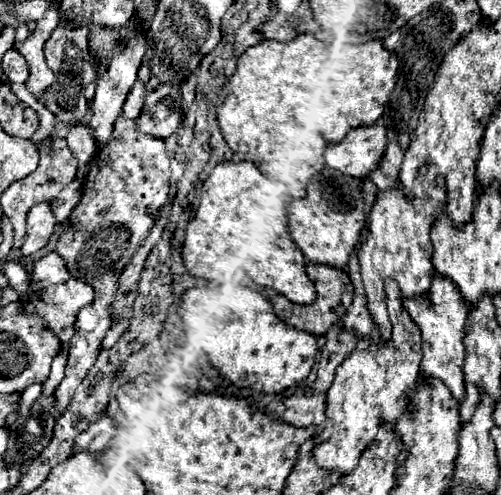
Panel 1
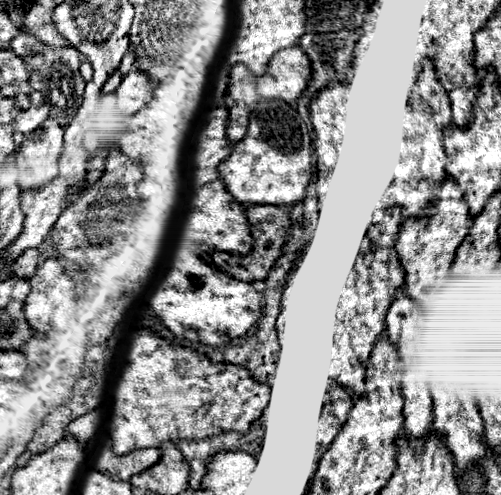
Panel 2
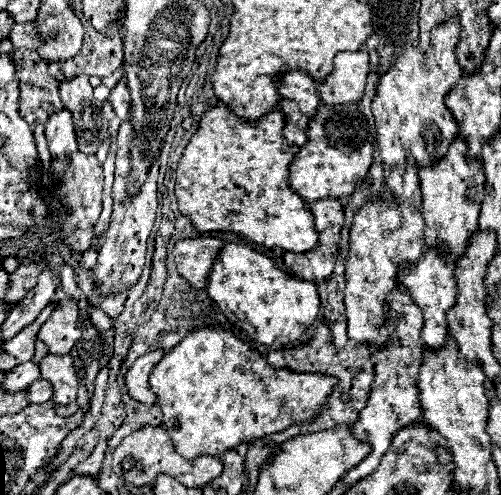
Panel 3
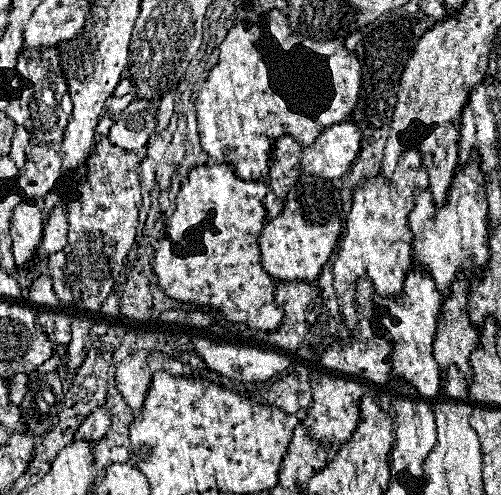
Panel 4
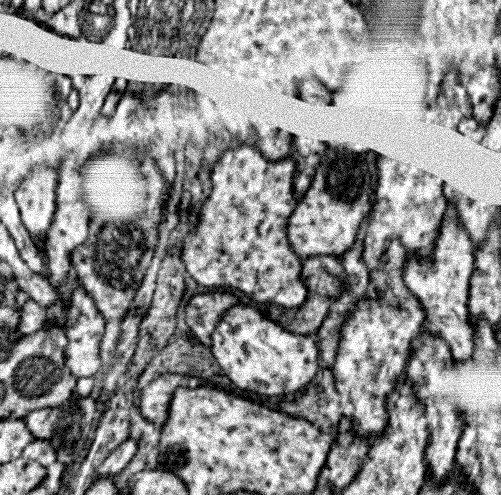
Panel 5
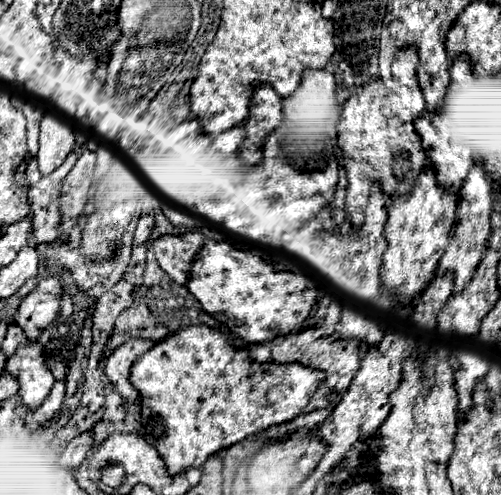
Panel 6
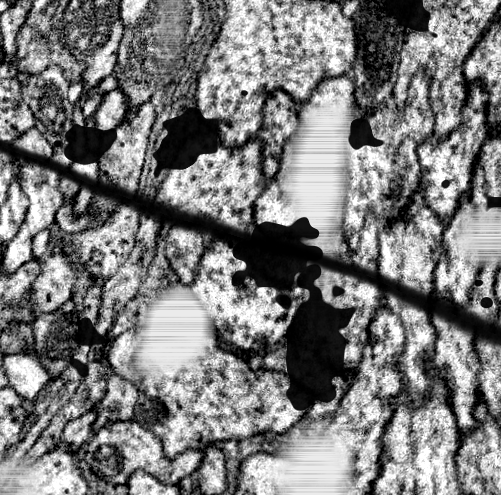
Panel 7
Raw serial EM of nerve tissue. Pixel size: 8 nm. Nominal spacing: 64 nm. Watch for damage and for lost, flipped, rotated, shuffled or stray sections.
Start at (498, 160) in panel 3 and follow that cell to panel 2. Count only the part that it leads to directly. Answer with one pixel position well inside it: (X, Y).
(478, 257)

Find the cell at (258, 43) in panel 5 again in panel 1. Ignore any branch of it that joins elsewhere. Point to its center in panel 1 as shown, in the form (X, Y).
(294, 101)

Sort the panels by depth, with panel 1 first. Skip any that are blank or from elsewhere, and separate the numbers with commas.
1, 4, 5, 2, 7, 6, 3

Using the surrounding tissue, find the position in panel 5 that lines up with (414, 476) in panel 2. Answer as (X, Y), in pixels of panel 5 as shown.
(440, 493)

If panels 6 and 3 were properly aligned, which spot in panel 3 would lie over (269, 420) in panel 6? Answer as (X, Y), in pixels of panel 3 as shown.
(290, 424)

